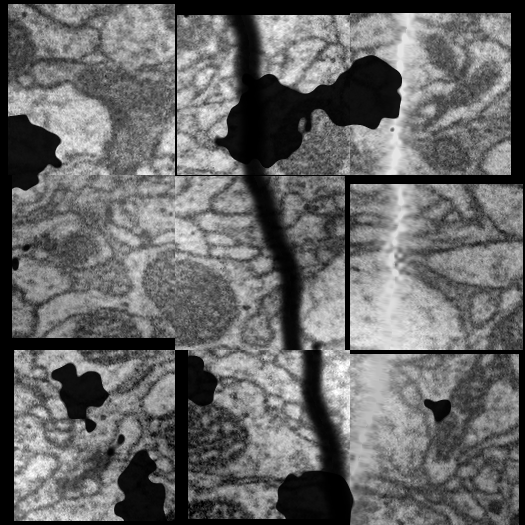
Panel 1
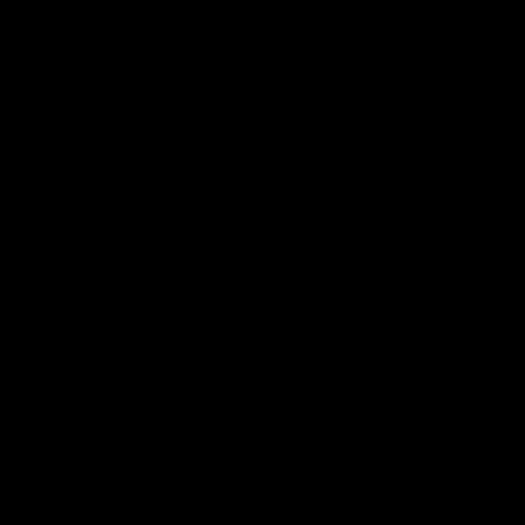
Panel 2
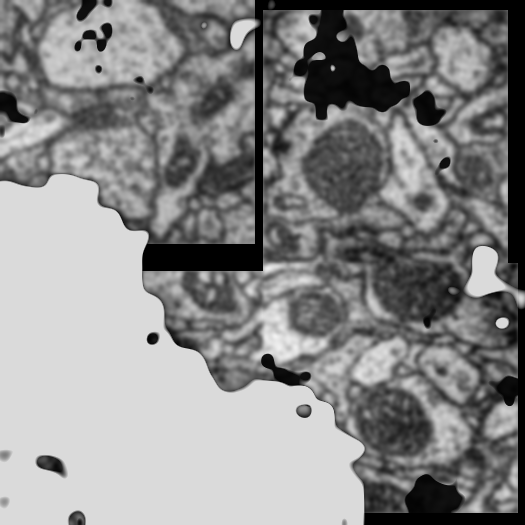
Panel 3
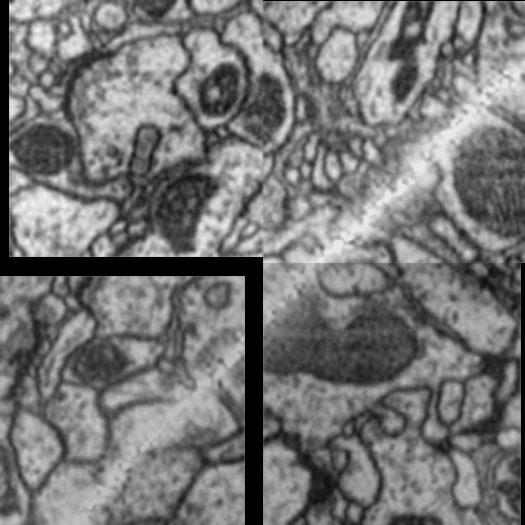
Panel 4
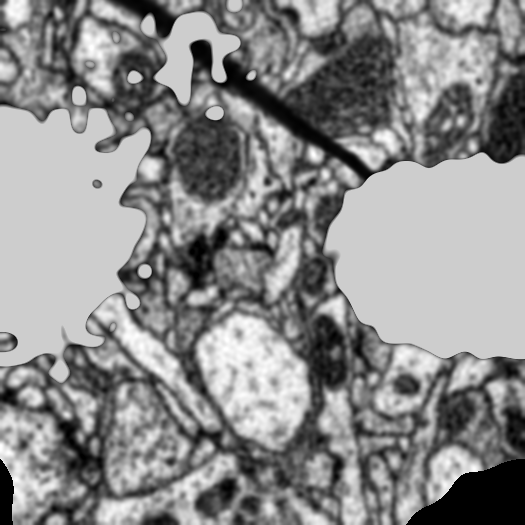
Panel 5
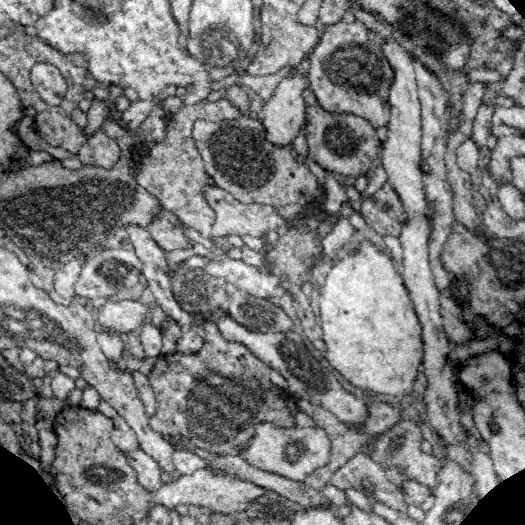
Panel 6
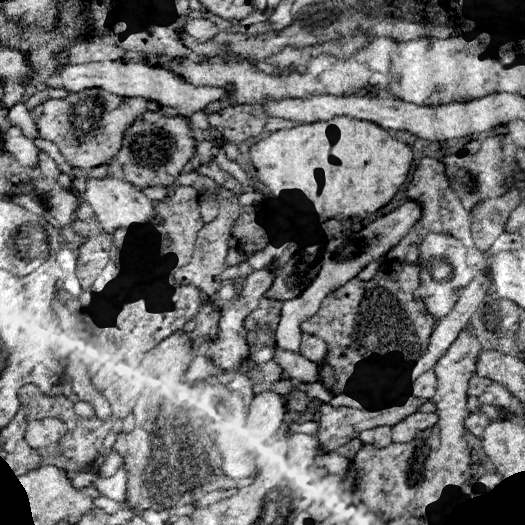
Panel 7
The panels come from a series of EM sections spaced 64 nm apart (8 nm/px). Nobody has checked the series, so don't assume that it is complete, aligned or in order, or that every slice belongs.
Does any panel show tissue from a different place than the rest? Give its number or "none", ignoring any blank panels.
4

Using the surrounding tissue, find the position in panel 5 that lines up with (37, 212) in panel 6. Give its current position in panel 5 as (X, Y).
(350, 72)

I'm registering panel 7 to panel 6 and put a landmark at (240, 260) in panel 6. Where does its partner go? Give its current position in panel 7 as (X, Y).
(244, 277)

